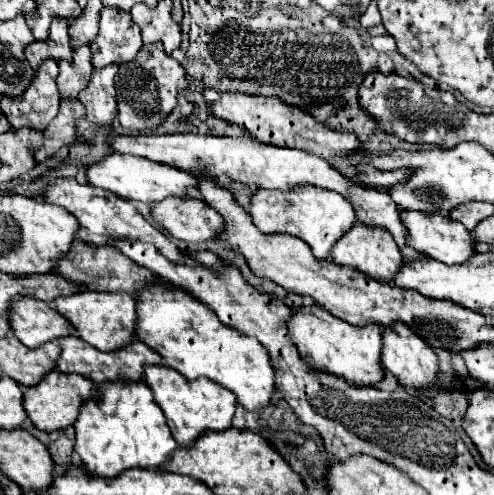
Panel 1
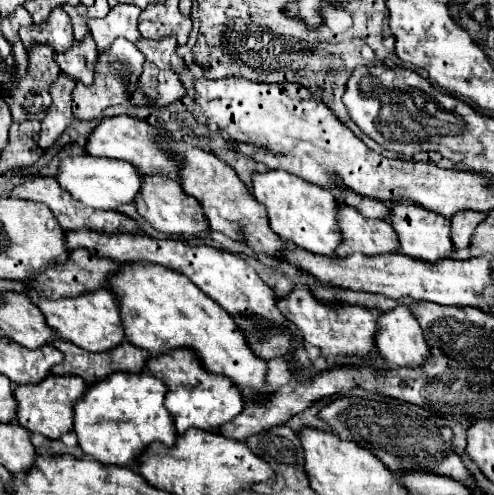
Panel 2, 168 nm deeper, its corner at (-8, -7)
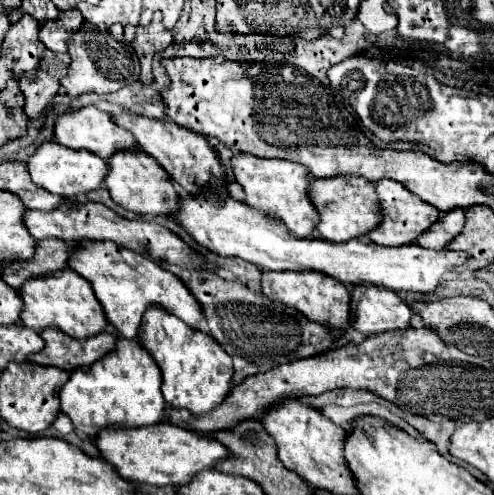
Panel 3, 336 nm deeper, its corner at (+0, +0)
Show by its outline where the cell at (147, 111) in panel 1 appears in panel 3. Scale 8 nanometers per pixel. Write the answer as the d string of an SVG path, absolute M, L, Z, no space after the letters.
M156 13L152 23L146 27L124 27L124 39L130 41L132 49L136 51L140 65L142 65L142 73L140 73L140 81L144 85L150 85L154 81L152 75L152 61L154 55L158 51L164 51L170 43L172 43L172 33L162 25L162 13Z

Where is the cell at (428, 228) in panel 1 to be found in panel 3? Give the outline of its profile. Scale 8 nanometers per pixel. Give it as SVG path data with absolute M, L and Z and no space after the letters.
M384 179L376 183L376 193L380 199L380 205L384 205L384 225L376 229L376 233L370 233L368 237L380 245L410 245L414 243L432 223L438 221L438 211L422 201L418 195L410 193L404 185L392 179Z

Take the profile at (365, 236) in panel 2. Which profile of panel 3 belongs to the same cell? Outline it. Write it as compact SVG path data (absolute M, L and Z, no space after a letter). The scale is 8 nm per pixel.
M332 177L332 181L314 179L310 185L310 199L320 213L318 237L332 243L344 243L354 237L372 233L382 223L382 205L376 197L376 187L364 177Z

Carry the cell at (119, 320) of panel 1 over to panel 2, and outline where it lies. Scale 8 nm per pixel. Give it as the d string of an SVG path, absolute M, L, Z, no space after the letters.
M108 288L84 292L74 298L58 298L58 300L38 298L38 308L44 314L48 328L54 330L56 336L74 342L76 346L88 352L106 352L110 348L116 348L124 340L124 328L120 324L120 308L116 296Z

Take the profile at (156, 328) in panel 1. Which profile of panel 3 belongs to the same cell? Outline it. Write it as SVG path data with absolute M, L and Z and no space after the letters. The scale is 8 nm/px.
M102 241L100 245L80 245L80 249L72 253L70 267L92 283L94 293L104 307L106 319L120 337L136 339L142 315L150 307L160 307L180 317L194 329L200 329L200 321L204 323L204 309L180 277L162 269L154 261L144 261L144 257L140 257L140 253L132 253L132 249L120 249L120 245L112 245L110 241Z

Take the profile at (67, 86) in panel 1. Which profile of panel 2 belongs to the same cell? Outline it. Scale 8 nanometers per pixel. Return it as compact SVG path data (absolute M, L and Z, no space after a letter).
M88 34L82 42L74 42L68 50L56 52L56 62L70 78L84 82L86 86L92 84L94 78L94 64L96 64L96 42Z

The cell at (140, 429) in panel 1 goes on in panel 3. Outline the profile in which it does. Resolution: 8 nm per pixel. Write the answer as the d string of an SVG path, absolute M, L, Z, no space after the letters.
M118 337L118 349L84 369L72 371L68 383L60 389L62 413L68 415L74 429L82 431L90 441L108 427L148 427L164 419L166 403L160 391L162 373L138 343L140 341L124 341L124 337Z

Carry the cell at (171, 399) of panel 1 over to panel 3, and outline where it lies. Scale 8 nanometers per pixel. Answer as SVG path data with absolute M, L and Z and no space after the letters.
M150 309L140 327L140 345L152 355L162 371L162 395L168 407L188 409L194 415L212 413L232 389L232 359L224 349L204 331L196 331L170 313Z

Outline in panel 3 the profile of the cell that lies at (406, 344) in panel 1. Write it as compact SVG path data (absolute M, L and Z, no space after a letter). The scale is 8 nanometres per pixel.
M358 285L352 291L352 327L366 337L386 331L410 329L410 307L390 289L368 289Z

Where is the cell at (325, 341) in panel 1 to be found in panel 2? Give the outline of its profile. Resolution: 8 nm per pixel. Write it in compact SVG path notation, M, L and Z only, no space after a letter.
M298 284L290 294L280 298L280 312L286 320L290 320L302 334L302 340L318 346L322 350L322 356L332 360L336 356L370 356L376 352L374 348L374 336L376 336L376 318L378 312L372 312L368 308L360 306L328 306L320 302L310 288Z

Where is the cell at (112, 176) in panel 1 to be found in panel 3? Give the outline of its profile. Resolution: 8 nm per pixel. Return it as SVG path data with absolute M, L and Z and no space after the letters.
M56 141L40 145L38 151L26 163L26 167L28 167L32 181L36 181L36 185L44 187L46 191L54 195L62 195L62 197L76 197L76 195L94 191L104 183L104 179L110 173L108 163L96 157L94 153L88 153L86 149L68 149Z

